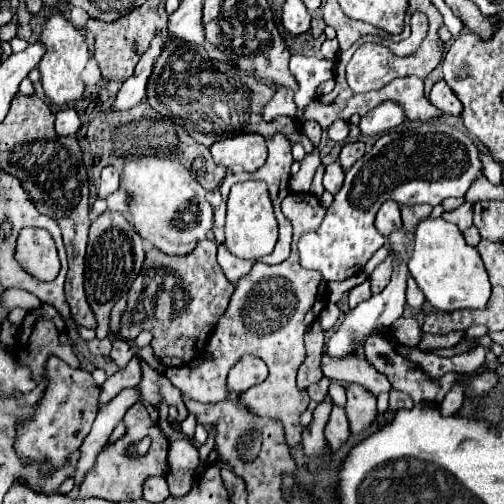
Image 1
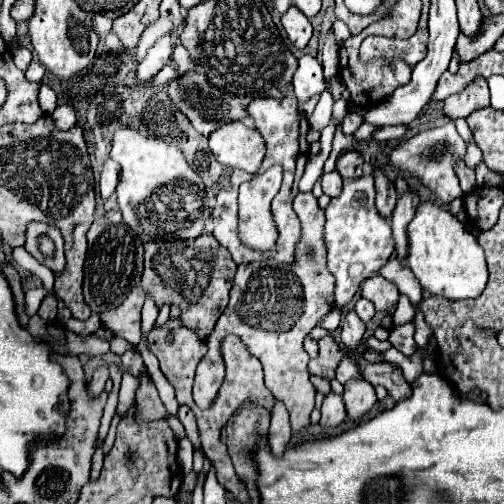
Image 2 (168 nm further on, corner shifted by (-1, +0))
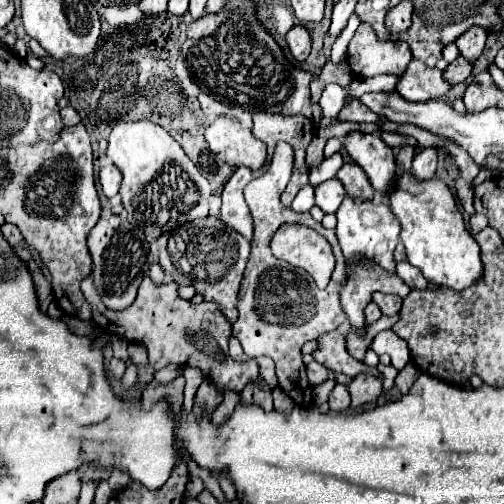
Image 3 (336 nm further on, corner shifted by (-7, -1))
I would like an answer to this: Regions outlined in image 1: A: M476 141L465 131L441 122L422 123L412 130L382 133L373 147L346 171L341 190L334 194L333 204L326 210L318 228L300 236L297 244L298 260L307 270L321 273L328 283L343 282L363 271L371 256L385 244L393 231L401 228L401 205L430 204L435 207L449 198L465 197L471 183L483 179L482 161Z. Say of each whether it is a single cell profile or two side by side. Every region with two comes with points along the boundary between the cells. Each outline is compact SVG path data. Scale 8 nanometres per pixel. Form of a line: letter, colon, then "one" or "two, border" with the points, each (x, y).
A: two, border (400, 205), (394, 200), (386, 200), (376, 212), (374, 226), (386, 237)

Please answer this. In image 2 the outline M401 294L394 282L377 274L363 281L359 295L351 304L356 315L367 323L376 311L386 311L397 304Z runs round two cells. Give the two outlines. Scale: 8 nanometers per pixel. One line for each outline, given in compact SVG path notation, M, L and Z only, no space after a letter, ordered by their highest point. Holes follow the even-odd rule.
M377 274L363 281L359 295L374 303L375 310L386 311L397 304L401 294L394 282Z
M360 295L356 296L354 303L351 304L356 315L367 323L374 316L375 306L374 303L371 303L371 300L361 297Z

